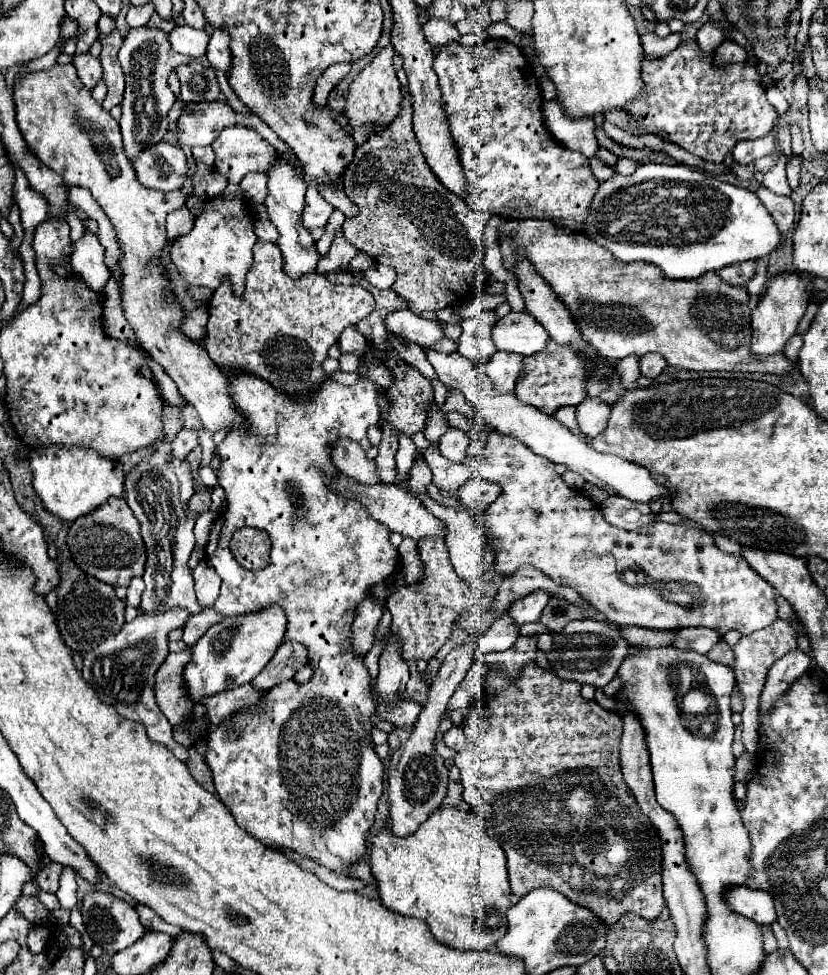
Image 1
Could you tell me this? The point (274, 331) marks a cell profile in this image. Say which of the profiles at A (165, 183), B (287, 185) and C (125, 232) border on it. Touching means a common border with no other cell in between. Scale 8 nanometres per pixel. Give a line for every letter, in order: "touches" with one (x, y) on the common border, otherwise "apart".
A: apart
B: touches (282, 266)
C: touches (212, 358)

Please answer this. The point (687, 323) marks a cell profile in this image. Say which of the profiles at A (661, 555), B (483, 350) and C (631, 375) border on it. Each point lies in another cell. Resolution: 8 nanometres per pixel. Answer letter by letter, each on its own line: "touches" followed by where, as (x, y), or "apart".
A: apart
B: apart
C: touches (628, 355)

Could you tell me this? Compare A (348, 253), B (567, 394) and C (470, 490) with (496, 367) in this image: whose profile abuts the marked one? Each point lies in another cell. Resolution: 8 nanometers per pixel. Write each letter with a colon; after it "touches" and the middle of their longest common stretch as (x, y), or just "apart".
A: apart
B: touches (519, 374)
C: apart

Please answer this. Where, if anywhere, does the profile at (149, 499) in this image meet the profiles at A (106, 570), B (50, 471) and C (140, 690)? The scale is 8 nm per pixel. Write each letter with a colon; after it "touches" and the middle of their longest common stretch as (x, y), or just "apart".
A: touches (140, 533)
B: touches (122, 486)
C: touches (168, 607)

